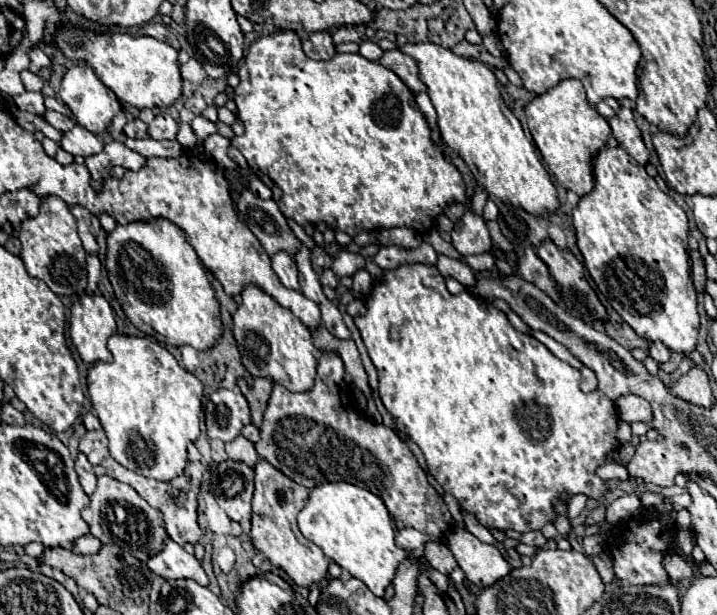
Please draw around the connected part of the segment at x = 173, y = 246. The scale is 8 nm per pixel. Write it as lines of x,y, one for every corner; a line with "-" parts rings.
148,219
134,221
126,225
116,225
112,233
108,233
108,249
106,249
106,271
112,283
114,295
120,301
126,317
146,335
158,333
164,343
170,345
192,345
198,351
210,349
216,339
222,335
220,323
220,305
216,301
214,289
210,285
210,275
196,251
186,241
184,233
170,223
168,219

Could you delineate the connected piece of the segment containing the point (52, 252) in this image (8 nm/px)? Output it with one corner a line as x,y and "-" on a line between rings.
48,195
40,203
38,215
22,221
18,239
22,243
20,257
28,273
42,279
56,295
80,295
86,289
86,251
76,233
76,219
62,199

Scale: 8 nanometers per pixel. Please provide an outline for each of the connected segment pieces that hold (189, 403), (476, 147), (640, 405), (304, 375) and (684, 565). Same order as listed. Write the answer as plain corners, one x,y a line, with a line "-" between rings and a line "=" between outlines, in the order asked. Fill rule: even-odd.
112,335
112,337
108,339
108,351
112,353
114,361
112,361
112,363
96,363
96,365
90,367
90,371
88,371
88,391
90,391
90,399
92,399
92,409
94,409
94,413
98,415
100,423
102,423
106,435
108,435
108,441
110,441
108,449
110,449
110,455
112,455
120,465
124,465
124,467
128,467
128,469
132,469
132,471
136,471
136,473
140,473
140,475
144,475
144,477
150,477
150,479
156,479
156,481
172,481
174,477
178,477
178,475
184,471
184,467
186,467
186,463
188,463
188,457
186,457
186,447
188,447
188,443
196,441
196,437
200,435
200,413
202,413
202,401
200,401
200,397
202,397
204,385
202,385
192,373
188,373
186,369
182,369
182,367
178,365
178,361
174,359
174,355
168,353
168,351
166,351
158,341
154,341
154,339
148,339
148,337
128,337
128,335
=
406,43
406,45
398,47
398,51
414,57
418,61
420,79
426,83
428,97
430,97
436,113
438,113
440,137
450,149
454,149
464,159
464,163
472,171
476,183
482,185
486,189
486,193
498,197
500,201
504,201
508,205
520,207
532,215
554,213
560,207
556,187
552,185
550,175
542,167
534,145
524,135
520,121
506,107
506,103
498,91
498,81
496,81
494,73
484,63
458,57
450,49
434,45
434,43
=
624,395
624,397
616,399
616,407
618,407
620,419
626,423
634,423
634,421
650,423
652,421
650,403
638,395
=
248,285
242,291
242,305
234,313
234,337
240,347
242,363
250,375
282,383
288,391
308,391
314,387
316,349
312,345
310,329
254,285
=
666,555
664,567
666,567
668,577
670,577
672,581
676,581
676,583
680,583
680,581
684,581
684,579
692,579
694,573
696,573
694,565
690,565
690,561
684,561
684,559
678,557
678,555

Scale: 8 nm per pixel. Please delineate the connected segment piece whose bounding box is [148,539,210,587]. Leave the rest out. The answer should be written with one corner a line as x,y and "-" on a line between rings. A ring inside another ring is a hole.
172,539
166,541
166,547
158,555
148,559
148,567
164,579
194,579
204,587
210,585
202,563

